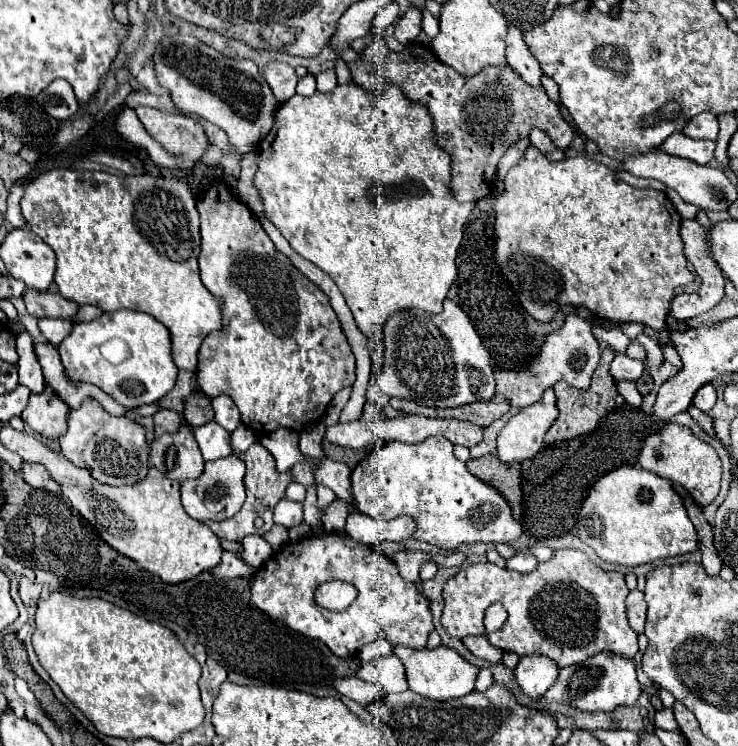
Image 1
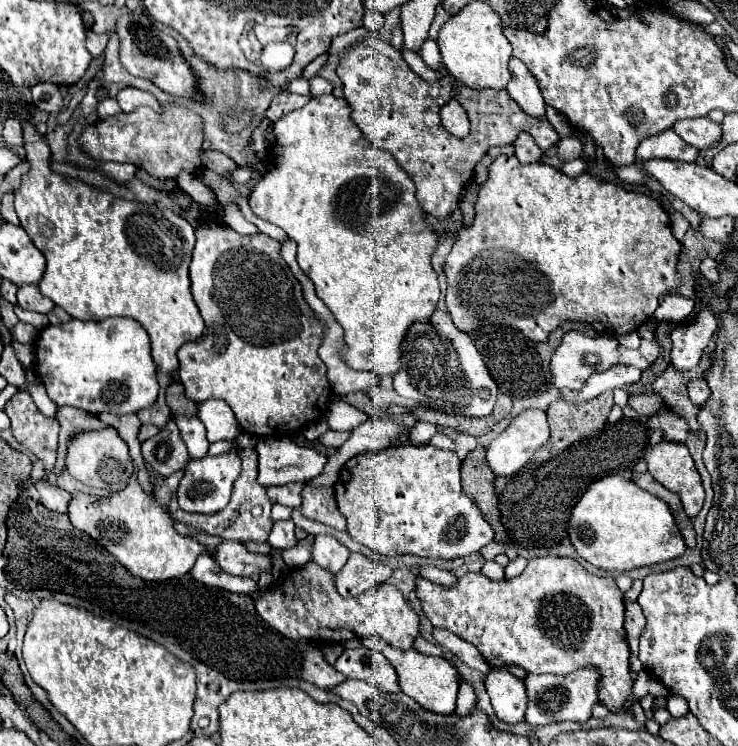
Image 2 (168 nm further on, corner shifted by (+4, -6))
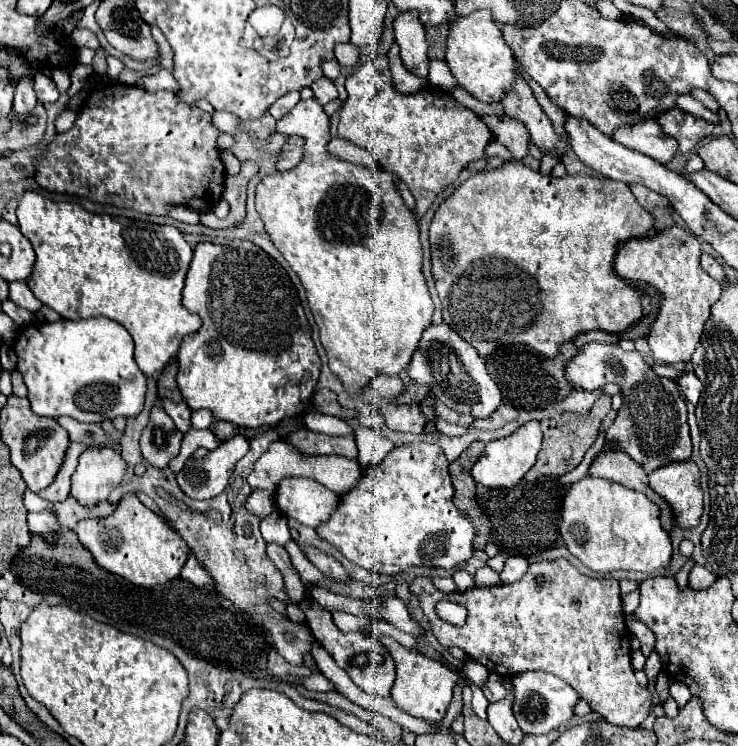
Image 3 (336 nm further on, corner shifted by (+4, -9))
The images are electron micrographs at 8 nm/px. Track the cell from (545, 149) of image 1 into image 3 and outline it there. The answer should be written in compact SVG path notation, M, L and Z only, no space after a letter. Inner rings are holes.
M482 115L482 121L492 129L494 137L508 147L508 151L518 159L522 161L526 155L528 155L528 145L530 145L530 139L528 139L528 131L526 127L516 121L516 119L510 119L508 115Z

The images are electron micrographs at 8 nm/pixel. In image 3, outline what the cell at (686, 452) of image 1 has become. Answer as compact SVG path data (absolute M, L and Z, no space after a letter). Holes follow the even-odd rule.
M688 459L668 463L650 473L650 487L674 509L676 525L692 529L702 517L702 487L698 465Z

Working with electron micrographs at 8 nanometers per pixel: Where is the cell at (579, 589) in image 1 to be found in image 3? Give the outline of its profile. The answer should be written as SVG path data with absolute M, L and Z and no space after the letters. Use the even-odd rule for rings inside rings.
M556 559L532 563L526 575L510 585L500 583L494 587L472 587L460 593L442 593L428 581L428 577L414 577L414 581L410 583L410 591L418 597L420 607L428 617L430 625L434 627L434 635L440 645L462 649L470 659L482 663L490 673L502 677L512 677L524 671L552 673L572 685L578 695L592 707L592 711L602 715L612 725L636 729L650 713L652 695L648 689L642 689L638 685L630 665L630 635L624 623L620 587L616 579L594 579L582 575L570 561ZM538 577L542 577L544 581L538 583ZM442 599L466 607L468 617L464 627L454 627L450 623L440 621L440 617L436 615L436 603Z

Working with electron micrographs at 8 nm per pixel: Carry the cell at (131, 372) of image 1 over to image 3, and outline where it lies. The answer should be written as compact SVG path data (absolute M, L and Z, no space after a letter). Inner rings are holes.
M60 319L56 323L26 325L18 331L14 351L18 355L18 371L24 375L28 385L28 399L36 415L54 419L68 415L82 423L100 423L104 419L136 417L144 409L146 377L134 359L134 343L128 335L128 329L112 319Z

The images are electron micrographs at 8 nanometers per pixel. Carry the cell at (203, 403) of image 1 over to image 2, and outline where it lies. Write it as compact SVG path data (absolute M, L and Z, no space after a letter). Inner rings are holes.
M174 378L172 384L166 388L166 404L174 414L196 414L196 402L184 396L184 386L178 378Z

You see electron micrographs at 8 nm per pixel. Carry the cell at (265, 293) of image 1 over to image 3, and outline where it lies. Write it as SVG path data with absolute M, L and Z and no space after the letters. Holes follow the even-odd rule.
M234 239L228 245L216 245L216 243L210 243L210 241L198 243L198 247L194 249L194 257L192 257L192 263L190 263L190 269L188 269L188 275L186 275L186 285L184 285L182 295L184 295L182 297L184 307L188 311L192 311L192 313L198 313L198 317L202 319L200 331L194 333L194 335L188 335L180 343L178 357L176 357L178 359L178 375L176 375L178 389L182 391L182 397L184 397L186 405L192 411L210 409L216 415L216 419L234 423L236 427L264 427L264 425L276 425L284 417L298 415L298 413L302 413L302 411L306 411L310 407L310 397L312 397L314 387L316 387L314 371L320 371L320 357L316 353L316 347L314 347L314 341L312 341L312 329L308 325L304 307L300 303L300 297L298 297L298 291L292 285L292 281L290 281L288 273L284 271L284 267L280 263L276 263L276 259L272 259L268 253L260 251L260 247L256 247L252 241L246 241L246 239L244 241Z

